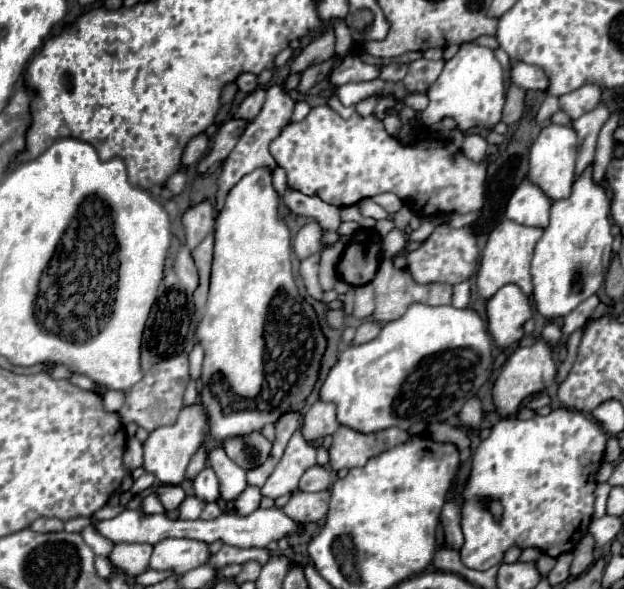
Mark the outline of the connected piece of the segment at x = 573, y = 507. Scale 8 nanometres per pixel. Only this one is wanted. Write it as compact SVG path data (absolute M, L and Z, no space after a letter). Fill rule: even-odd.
M553 409L549 415L535 415L527 421L505 417L493 425L489 437L481 441L473 455L471 473L463 491L463 535L465 545L461 549L463 565L479 571L487 571L503 561L505 551L511 545L539 547L551 557L559 557L565 551L571 551L579 539L587 533L593 515L593 491L595 491L595 473L601 467L605 453L607 435L605 431L589 417L573 409ZM481 499L499 499L503 505L501 521L495 521L493 515L481 507Z

